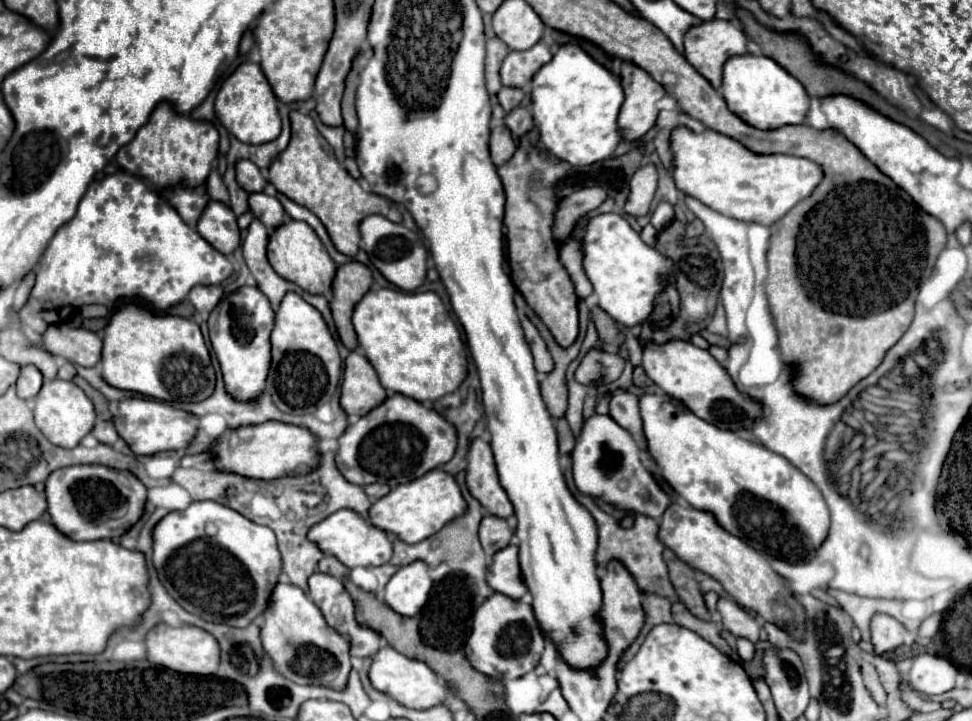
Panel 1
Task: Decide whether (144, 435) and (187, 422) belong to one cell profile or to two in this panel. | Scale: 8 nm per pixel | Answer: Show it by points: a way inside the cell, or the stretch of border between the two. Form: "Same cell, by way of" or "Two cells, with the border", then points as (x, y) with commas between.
Same cell, by way of (151, 433)

